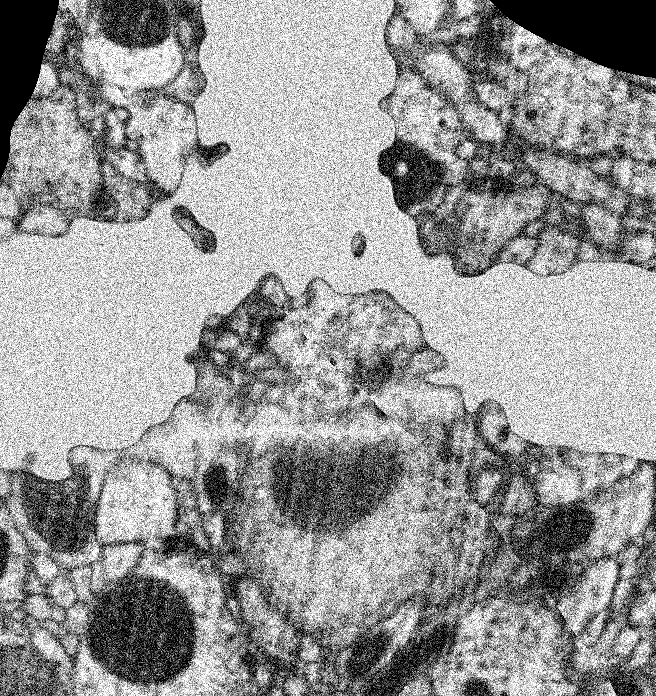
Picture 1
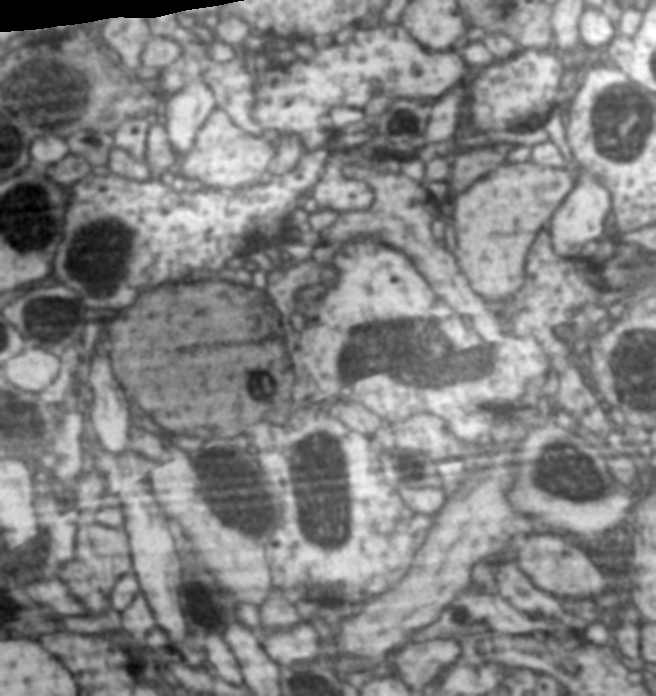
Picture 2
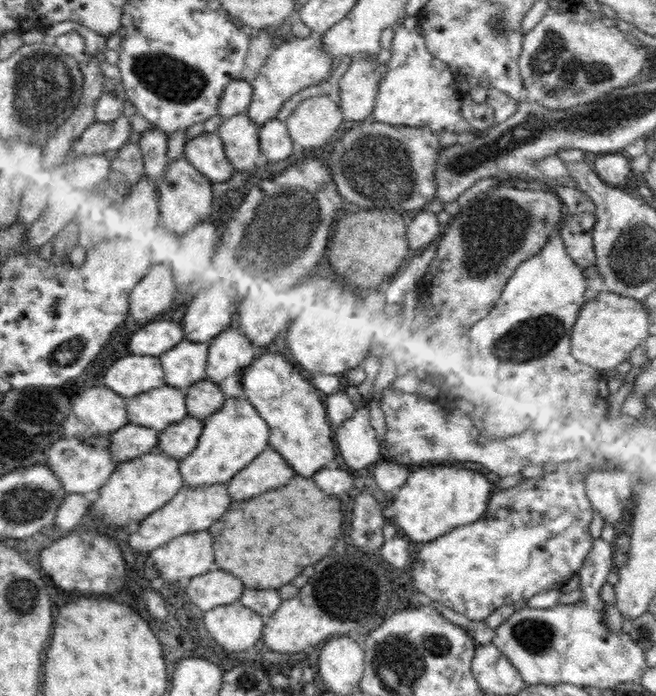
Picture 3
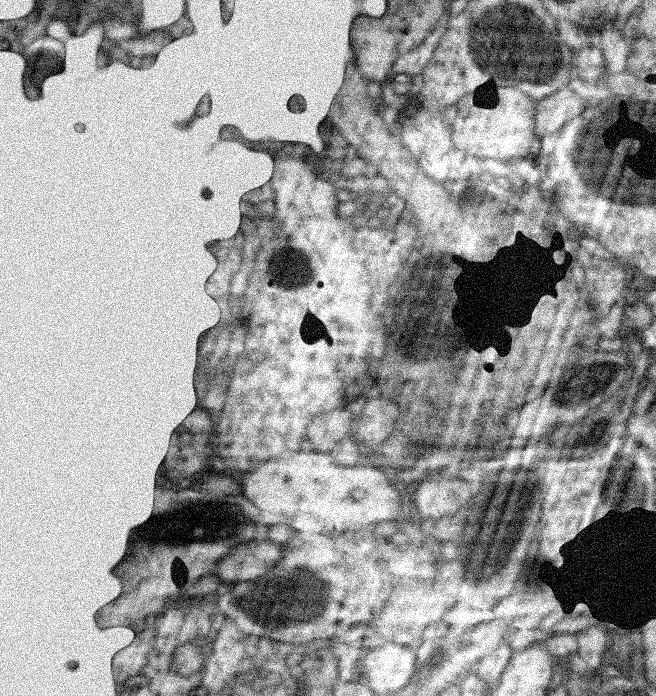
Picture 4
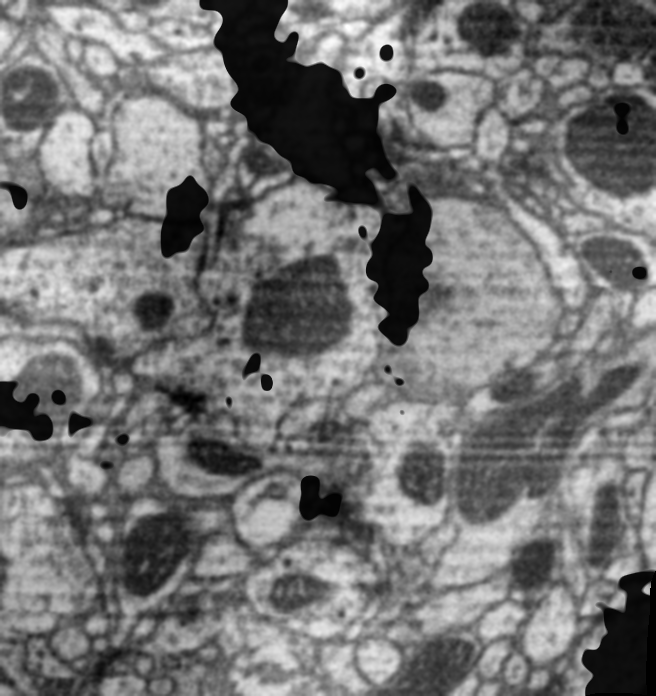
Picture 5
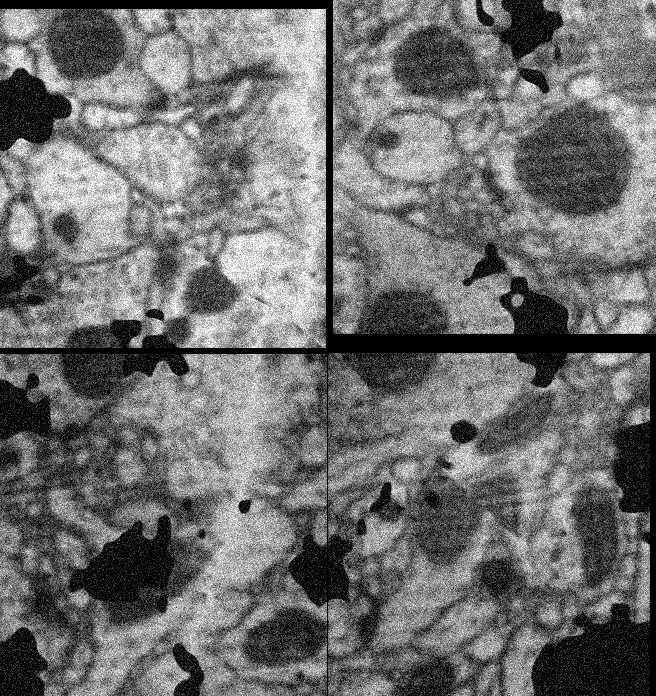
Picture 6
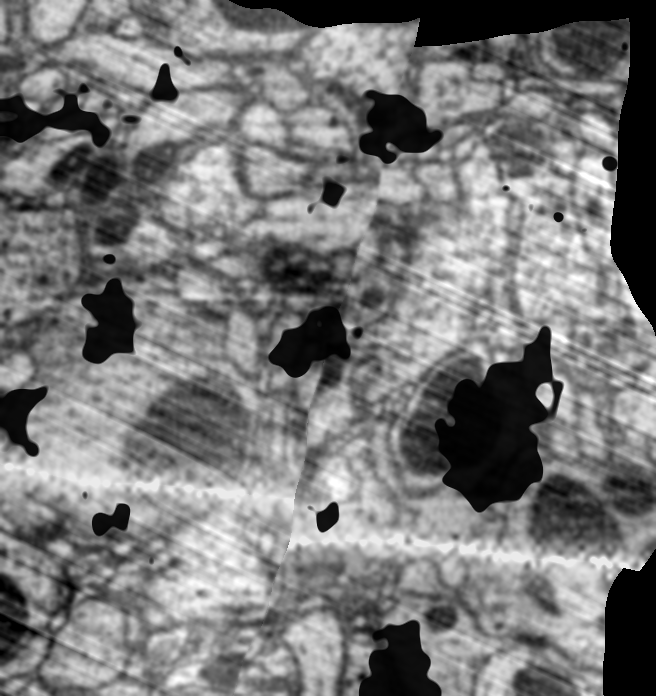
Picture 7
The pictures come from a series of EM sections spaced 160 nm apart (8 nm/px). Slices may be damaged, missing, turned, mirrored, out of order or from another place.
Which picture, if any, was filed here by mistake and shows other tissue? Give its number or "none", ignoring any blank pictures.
3

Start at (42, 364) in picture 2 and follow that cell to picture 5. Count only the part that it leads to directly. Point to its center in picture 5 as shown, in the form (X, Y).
(652, 306)

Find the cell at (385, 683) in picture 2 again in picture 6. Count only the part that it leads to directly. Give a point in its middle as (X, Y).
(368, 693)

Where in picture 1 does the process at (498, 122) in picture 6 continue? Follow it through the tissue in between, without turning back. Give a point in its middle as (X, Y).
(116, 559)

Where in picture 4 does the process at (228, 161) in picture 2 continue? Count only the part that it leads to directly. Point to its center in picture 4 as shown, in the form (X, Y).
(497, 123)

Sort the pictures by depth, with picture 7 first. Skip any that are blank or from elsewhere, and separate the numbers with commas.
7, 1, 4, 6, 5, 2

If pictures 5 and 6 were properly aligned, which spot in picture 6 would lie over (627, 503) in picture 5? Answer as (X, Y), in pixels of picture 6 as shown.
(617, 533)

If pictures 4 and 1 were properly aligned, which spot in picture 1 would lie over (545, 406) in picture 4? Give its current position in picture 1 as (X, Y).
(405, 598)

